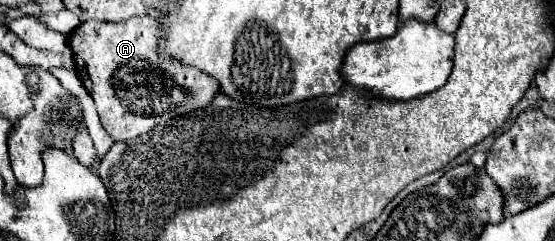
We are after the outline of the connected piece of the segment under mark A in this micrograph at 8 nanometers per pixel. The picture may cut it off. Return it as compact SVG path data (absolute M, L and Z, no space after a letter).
M131 16L123 22L97 22L89 20L79 24L69 36L69 48L73 50L73 60L79 76L87 92L93 96L103 128L109 132L113 140L129 140L139 134L145 134L159 122L171 120L179 114L187 114L191 110L199 110L215 98L219 92L219 84L209 74L203 74L199 68L179 66L171 60L161 60L157 56L157 46L161 44L159 24L151 16Z

